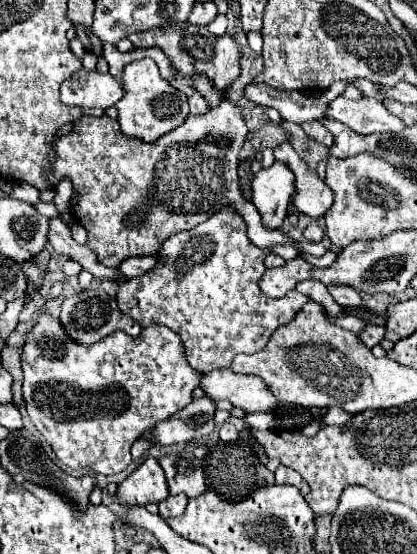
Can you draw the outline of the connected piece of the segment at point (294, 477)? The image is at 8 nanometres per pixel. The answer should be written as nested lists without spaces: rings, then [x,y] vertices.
[[[279,466],[277,472],[275,472],[275,482],[277,482],[277,484],[293,484],[293,486],[297,486],[297,488],[301,490],[303,496],[309,494],[309,484],[307,484],[295,470],[291,470],[291,468]]]

